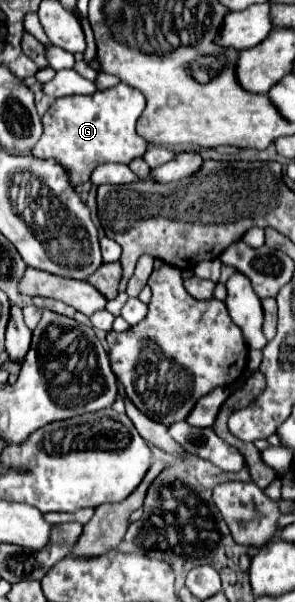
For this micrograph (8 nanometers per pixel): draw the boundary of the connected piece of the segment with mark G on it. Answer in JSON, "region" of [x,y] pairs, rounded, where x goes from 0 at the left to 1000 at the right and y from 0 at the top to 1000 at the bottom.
{"region":[[[403,138],[383,148],[329,151],[315,158],[254,158],[193,164],[146,191],[146,224],[112,244],[112,257],[132,264],[193,264],[234,287],[247,307],[302,301],[308,284],[342,271],[424,271],[485,261],[498,234],[464,224],[458,204],[492,181],[492,161],[431,138]]]}

